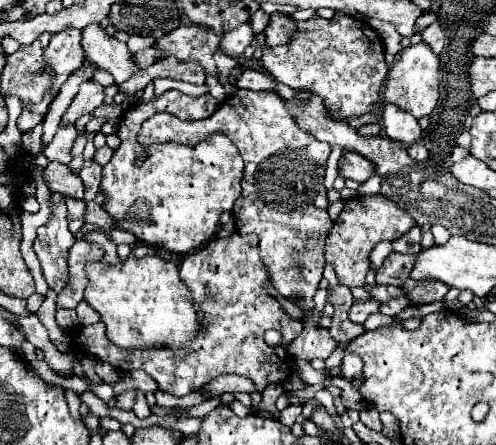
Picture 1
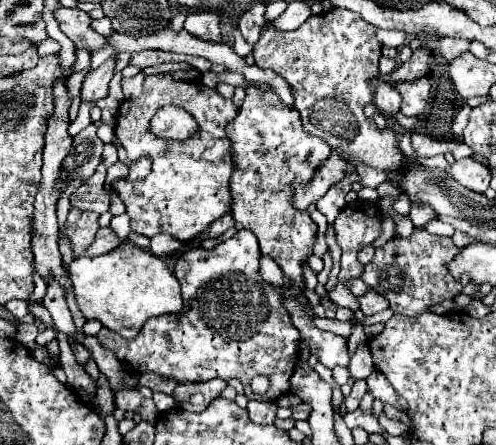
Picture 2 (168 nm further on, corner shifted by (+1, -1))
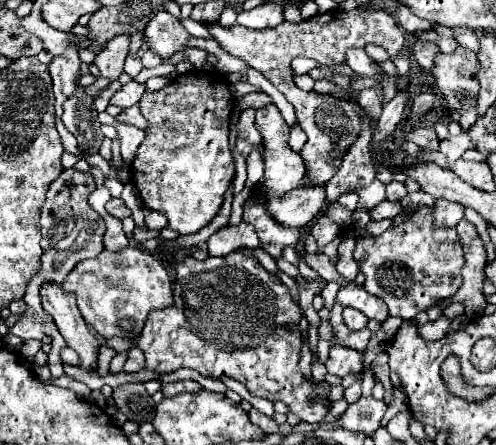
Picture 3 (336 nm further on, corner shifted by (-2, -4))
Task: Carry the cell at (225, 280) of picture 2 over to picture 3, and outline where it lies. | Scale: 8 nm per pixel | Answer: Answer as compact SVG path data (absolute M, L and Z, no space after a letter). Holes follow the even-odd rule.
M236 251L224 257L208 257L206 261L186 257L176 265L174 303L166 309L148 313L144 329L136 339L136 347L144 351L148 369L154 369L158 373L172 373L180 367L188 367L212 379L228 375L244 383L252 395L266 397L270 401L282 401L302 421L320 423L330 411L330 405L310 403L310 399L312 397L328 399L330 385L318 381L310 383L298 367L302 339L300 333L292 329L292 325L298 325L302 317L304 317L302 309L292 299L288 287L276 275L268 273L256 259L244 257L242 253Z

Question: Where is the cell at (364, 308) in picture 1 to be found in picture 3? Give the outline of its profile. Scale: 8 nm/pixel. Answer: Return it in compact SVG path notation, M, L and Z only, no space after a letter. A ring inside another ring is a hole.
M344 309L344 311L342 311L342 319L344 319L344 323L346 323L346 327L348 327L350 331L360 331L360 329L364 329L366 323L368 323L368 319L366 319L364 315L360 315L358 311L352 311L352 309Z

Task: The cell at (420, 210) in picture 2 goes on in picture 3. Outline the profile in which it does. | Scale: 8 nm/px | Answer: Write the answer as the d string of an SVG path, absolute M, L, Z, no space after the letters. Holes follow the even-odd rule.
M438 199L434 209L434 219L436 225L446 225L446 227L454 227L464 219L464 207L458 203L448 203L444 199Z

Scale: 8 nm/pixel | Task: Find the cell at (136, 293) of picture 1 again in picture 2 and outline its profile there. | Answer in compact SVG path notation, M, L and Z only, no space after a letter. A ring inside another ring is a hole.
M129 240L121 242L113 252L103 256L75 258L69 264L69 272L77 294L77 304L85 318L97 318L105 328L121 334L125 340L137 336L149 318L183 312L179 280L169 272L165 262Z

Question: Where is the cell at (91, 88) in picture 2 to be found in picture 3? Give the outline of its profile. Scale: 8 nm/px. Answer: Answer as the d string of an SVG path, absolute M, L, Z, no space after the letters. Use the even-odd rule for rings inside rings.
M118 35L104 45L104 51L100 51L94 59L94 65L100 69L102 77L108 77L112 81L120 77L120 73L124 71L126 55L128 55L128 45L130 45L128 35Z

